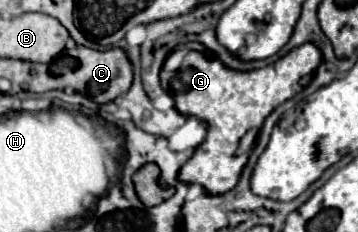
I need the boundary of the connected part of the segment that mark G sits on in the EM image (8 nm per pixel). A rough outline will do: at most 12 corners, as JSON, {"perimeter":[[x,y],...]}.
{"perimeter":[[198,42],[168,92],[208,122],[180,180],[236,186],[240,138],[302,90],[322,54],[306,42],[240,74]]}

